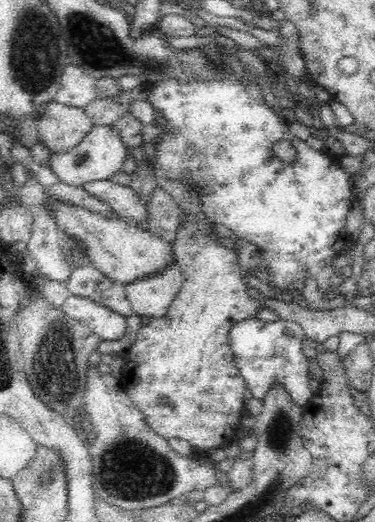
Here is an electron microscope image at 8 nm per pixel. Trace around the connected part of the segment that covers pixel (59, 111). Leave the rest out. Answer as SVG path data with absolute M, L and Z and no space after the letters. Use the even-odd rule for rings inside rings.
M54 100L47 102L45 113L37 119L38 142L43 142L52 153L67 153L92 130L93 122L84 109L68 106Z

